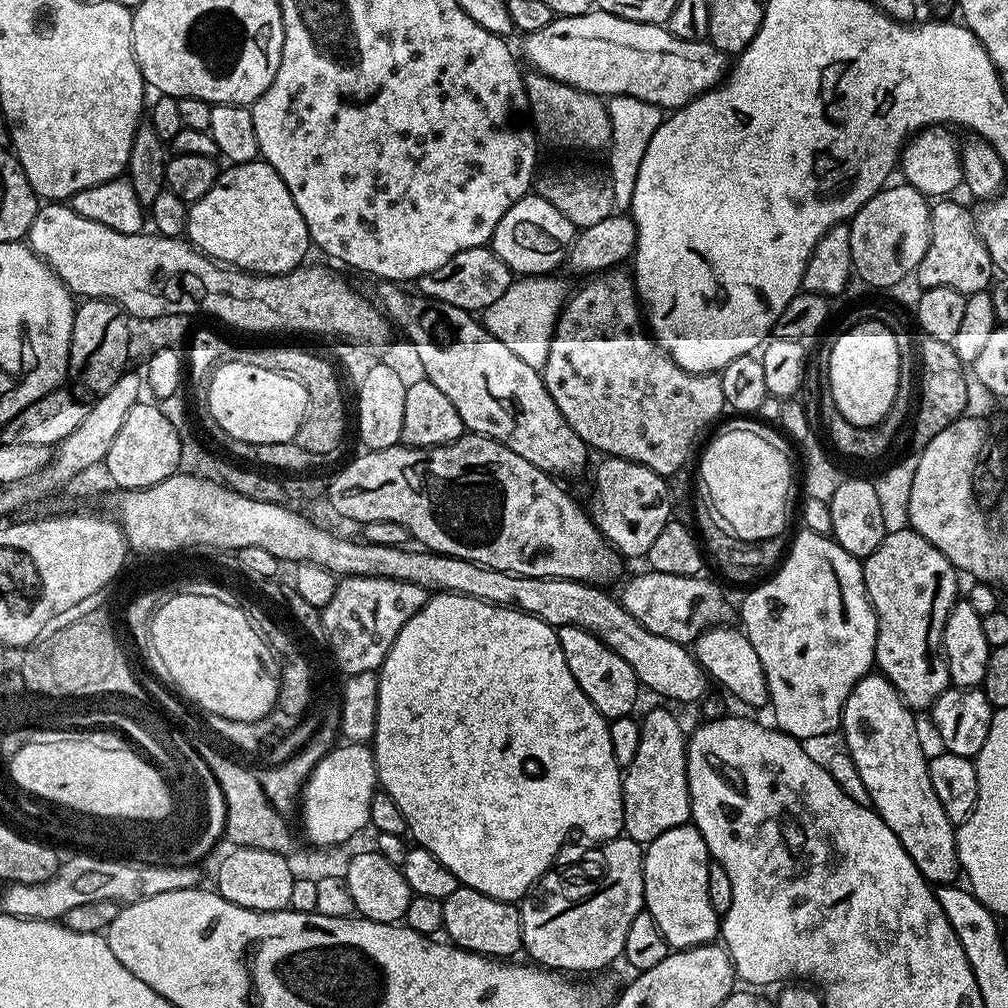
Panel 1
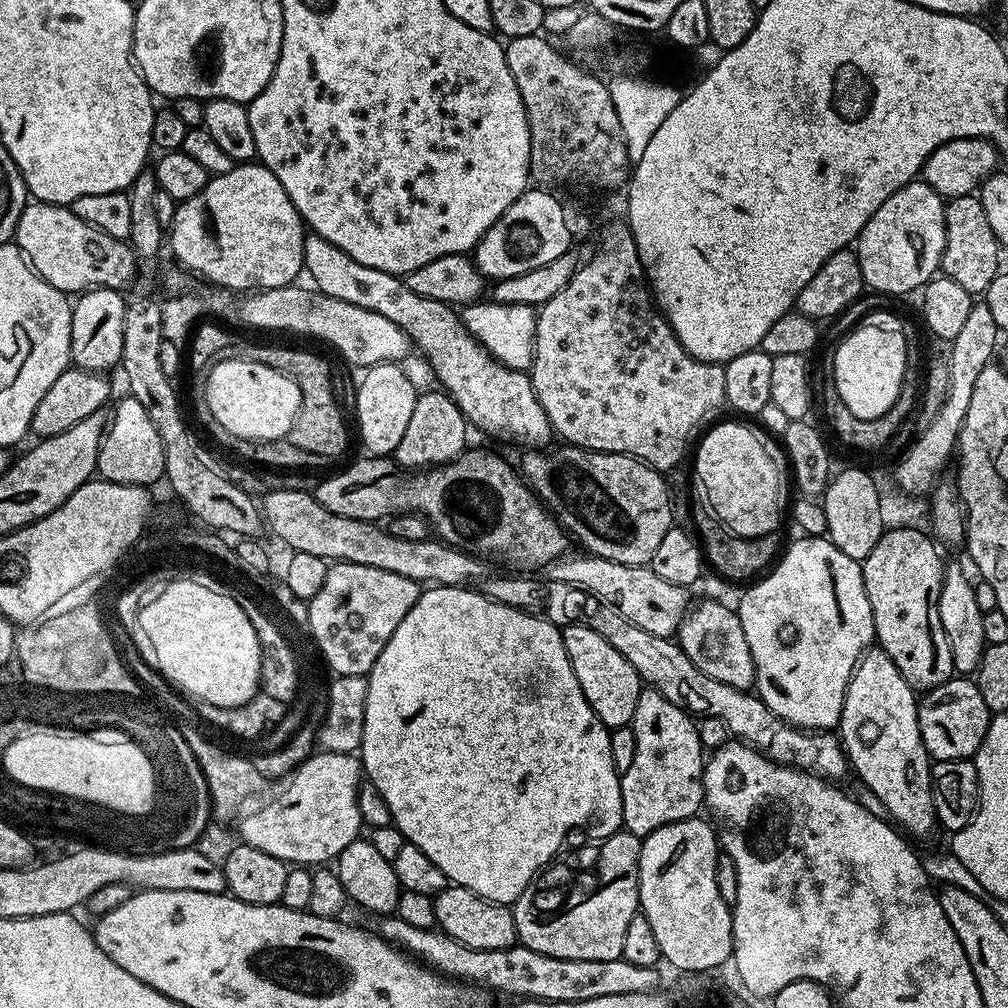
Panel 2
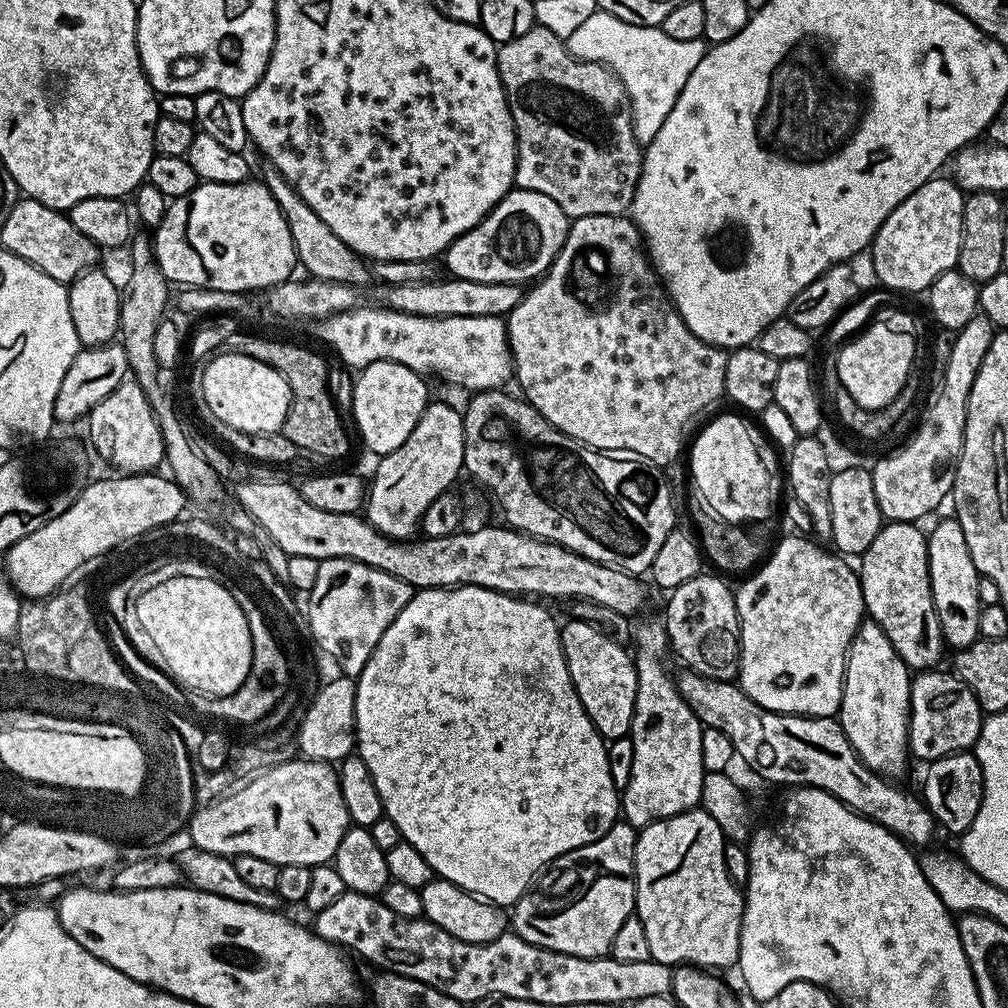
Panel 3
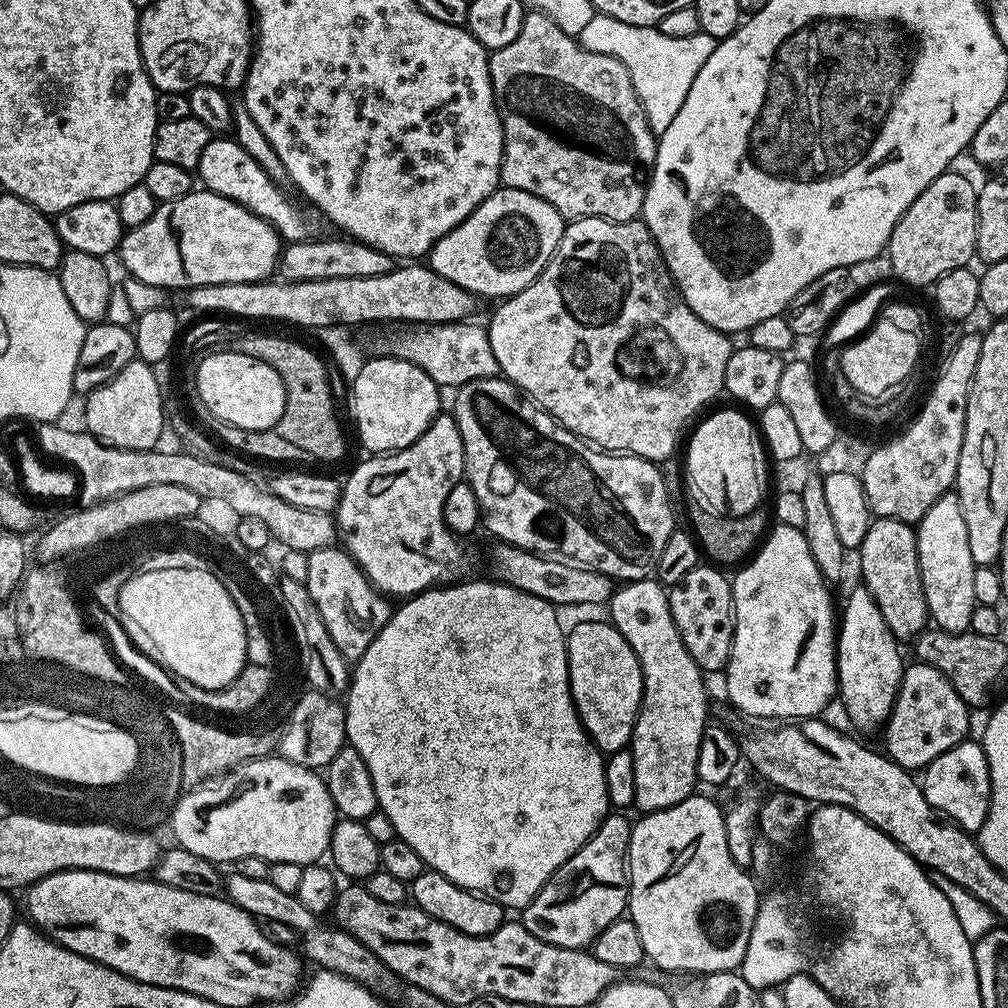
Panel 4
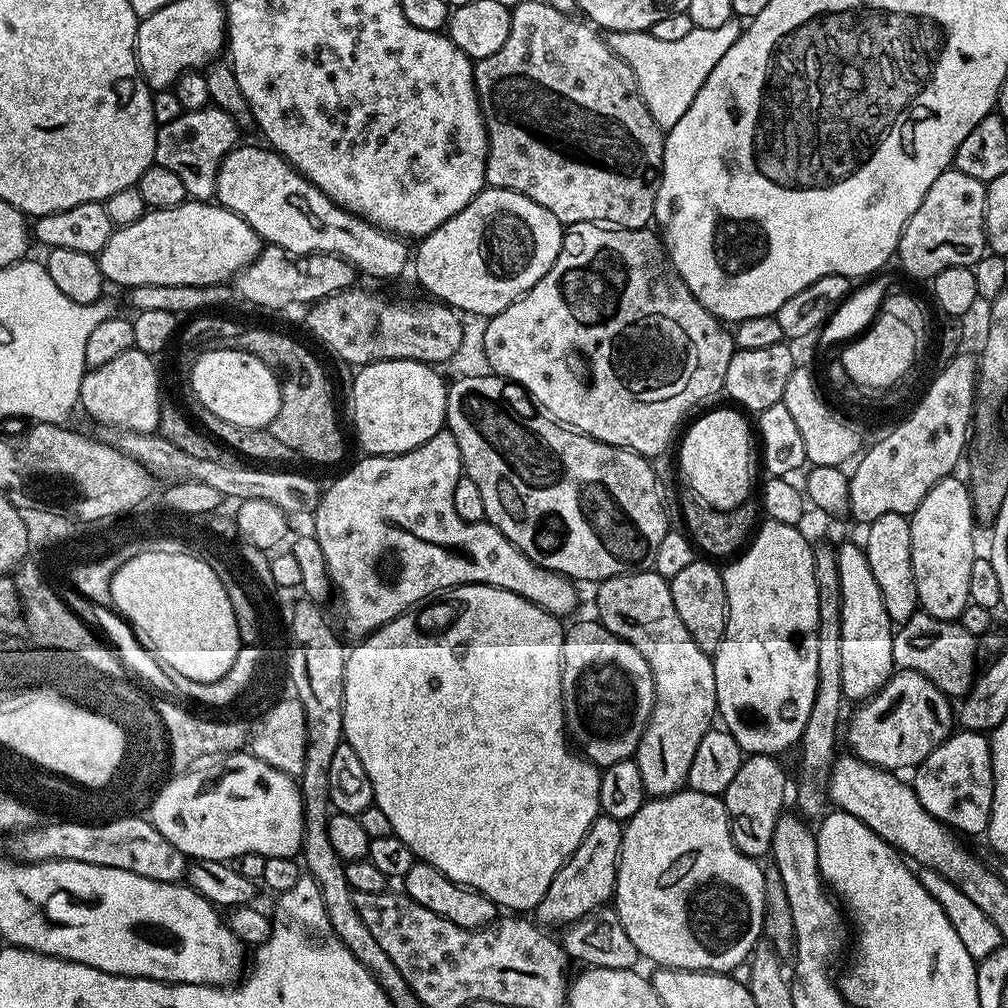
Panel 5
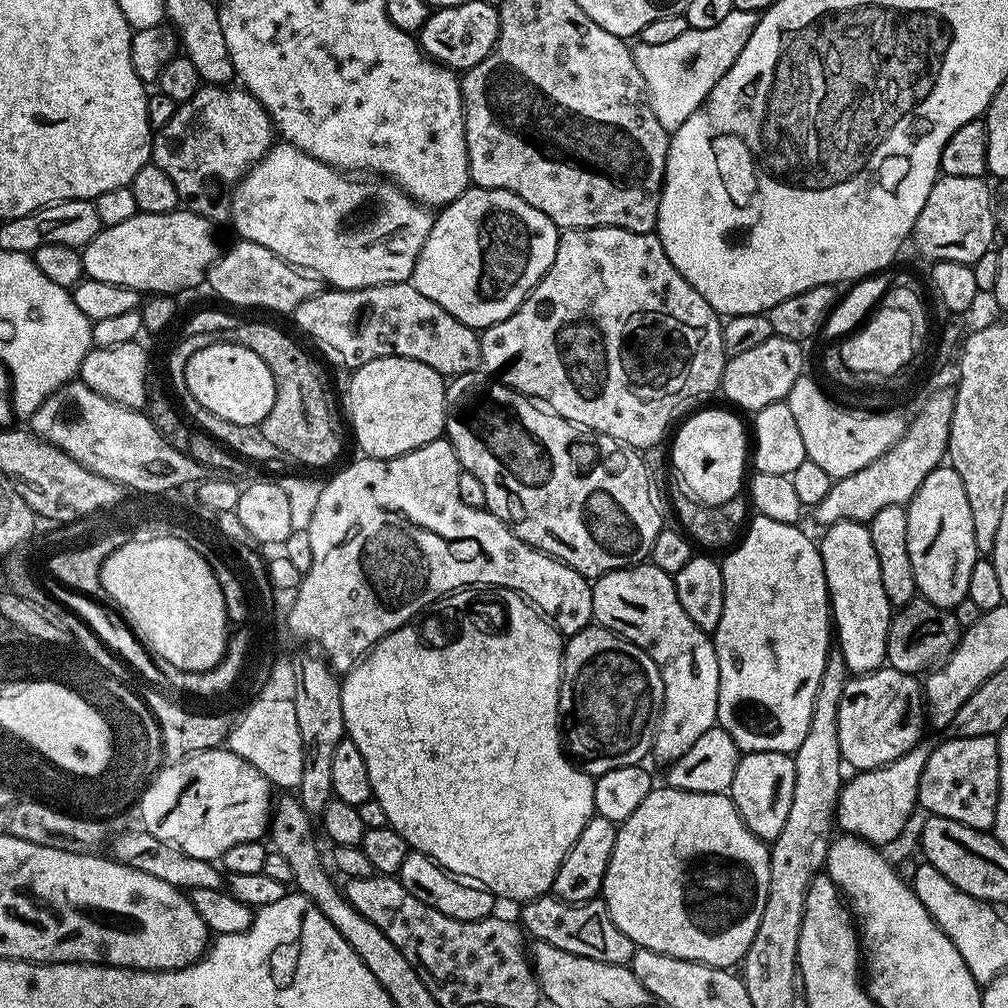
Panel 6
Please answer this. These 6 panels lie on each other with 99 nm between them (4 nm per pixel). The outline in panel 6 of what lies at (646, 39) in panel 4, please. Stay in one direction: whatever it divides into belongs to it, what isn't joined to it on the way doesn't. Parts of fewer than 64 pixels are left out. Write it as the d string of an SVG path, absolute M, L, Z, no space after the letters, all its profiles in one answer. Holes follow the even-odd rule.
M733 8L718 26L710 26L706 30L688 27L670 42L661 42L658 46L641 44L631 45L632 57L638 66L638 74L642 74L644 85L648 91L648 101L654 110L654 116L668 133L674 133L699 110L707 100L710 90L734 66L734 58L742 54L742 46L750 42L750 34L756 29L757 13L750 10Z

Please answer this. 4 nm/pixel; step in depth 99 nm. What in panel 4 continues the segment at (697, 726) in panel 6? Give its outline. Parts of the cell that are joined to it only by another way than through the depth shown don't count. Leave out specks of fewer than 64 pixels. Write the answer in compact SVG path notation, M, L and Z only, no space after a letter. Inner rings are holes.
M655 578L629 580L612 593L610 623L626 638L640 663L644 693L630 751L634 758L635 807L647 814L678 806L697 791L698 746L710 723L705 673L690 658L690 650L674 626L665 585Z

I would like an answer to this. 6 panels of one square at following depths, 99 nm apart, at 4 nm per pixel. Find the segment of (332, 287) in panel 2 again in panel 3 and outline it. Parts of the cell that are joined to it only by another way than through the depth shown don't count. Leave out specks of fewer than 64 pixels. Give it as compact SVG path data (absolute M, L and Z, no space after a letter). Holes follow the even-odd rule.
M265 163L264 166L262 183L270 190L274 202L278 202L290 226L290 238L294 238L294 250L299 267L305 268L308 271L305 273L313 280L357 286L363 286L370 280L369 265L357 256L354 250L350 250L350 246L346 246L346 242L342 242L342 238L338 238L338 234L334 234L334 230L330 230L330 226L326 226L326 222L322 222L318 214L314 214L314 210L310 210L310 206L306 206L306 202L298 195L292 184L272 163Z

